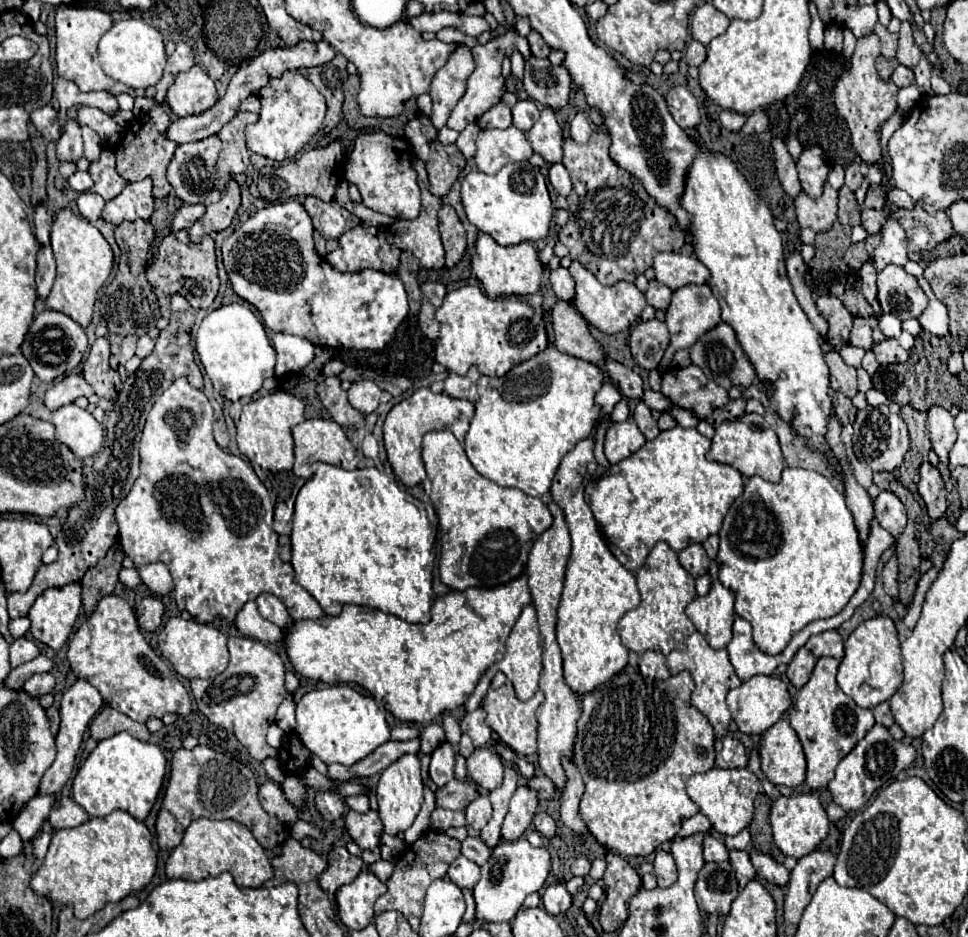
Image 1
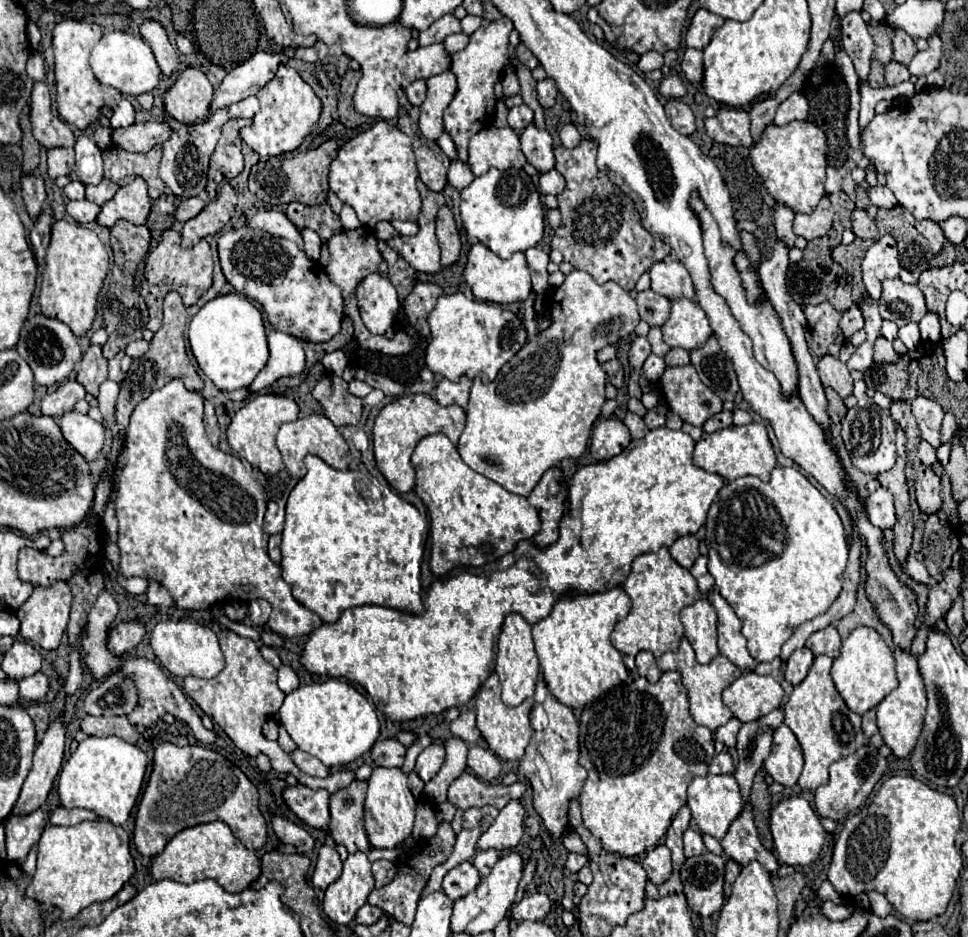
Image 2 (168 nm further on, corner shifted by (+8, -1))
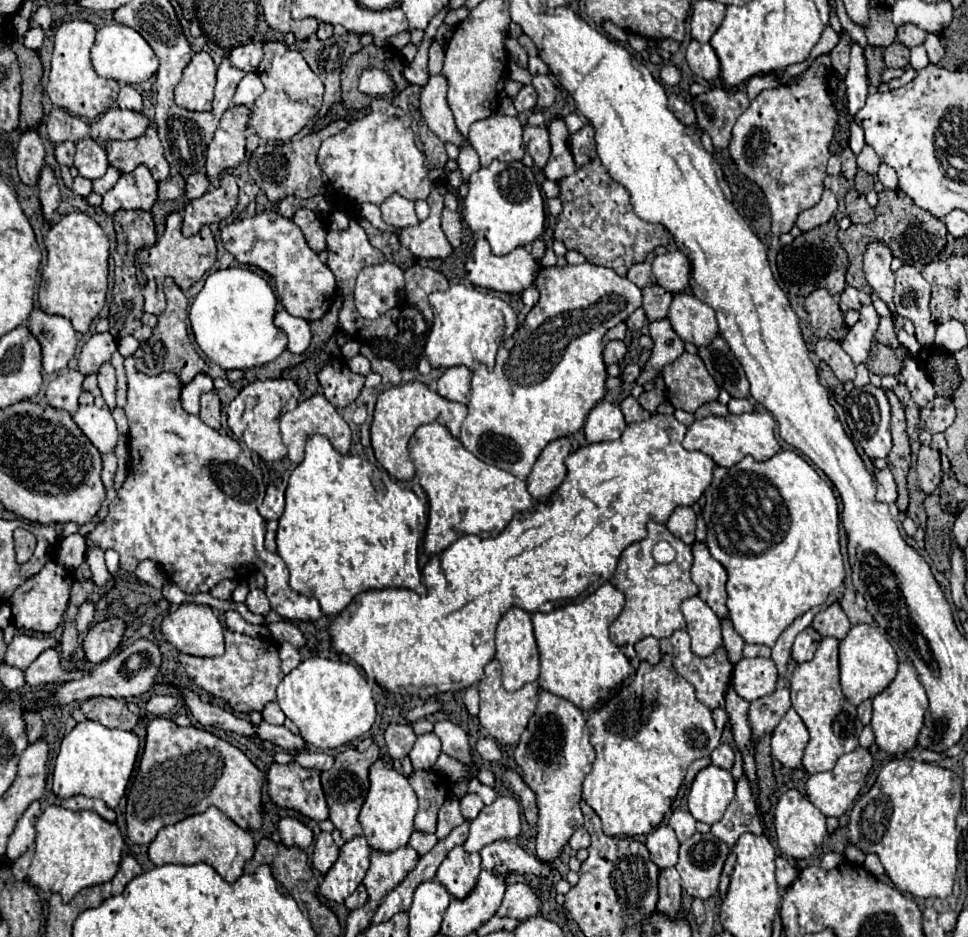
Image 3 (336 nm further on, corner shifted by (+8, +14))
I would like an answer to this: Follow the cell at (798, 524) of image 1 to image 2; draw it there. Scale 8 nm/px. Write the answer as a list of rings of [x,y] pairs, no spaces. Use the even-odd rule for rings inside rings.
[[[776,467],[768,483],[750,475],[728,481],[718,493],[718,501],[708,511],[706,545],[708,571],[716,579],[718,593],[742,621],[742,635],[748,639],[748,651],[758,663],[778,657],[794,629],[828,611],[842,591],[842,577],[848,561],[844,525],[834,505],[794,467]]]

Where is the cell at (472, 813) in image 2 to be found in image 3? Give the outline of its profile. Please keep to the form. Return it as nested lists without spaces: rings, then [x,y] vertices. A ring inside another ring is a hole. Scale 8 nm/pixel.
[[[466,794],[462,800],[460,800],[460,810],[462,810],[462,816],[466,820],[474,820],[480,810],[482,810],[482,800],[476,796],[476,794]]]

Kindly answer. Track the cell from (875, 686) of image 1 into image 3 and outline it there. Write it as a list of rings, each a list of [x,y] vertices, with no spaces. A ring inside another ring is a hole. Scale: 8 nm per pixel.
[[[856,624],[850,628],[846,638],[840,642],[840,684],[850,704],[874,698],[894,680],[898,672],[898,656],[884,634],[868,624]]]

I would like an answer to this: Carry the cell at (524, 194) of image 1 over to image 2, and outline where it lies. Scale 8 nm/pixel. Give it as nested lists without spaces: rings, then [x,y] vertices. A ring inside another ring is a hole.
[[[490,169],[460,191],[460,217],[468,237],[484,243],[492,253],[508,259],[516,251],[534,247],[544,235],[544,205],[524,169]]]

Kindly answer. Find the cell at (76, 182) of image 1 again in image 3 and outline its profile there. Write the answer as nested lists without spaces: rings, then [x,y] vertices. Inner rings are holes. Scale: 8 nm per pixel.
[[[78,176],[78,178],[74,178],[74,184],[72,184],[72,192],[74,192],[76,196],[88,198],[88,196],[92,194],[92,182],[90,182],[88,178],[82,178],[82,176]]]

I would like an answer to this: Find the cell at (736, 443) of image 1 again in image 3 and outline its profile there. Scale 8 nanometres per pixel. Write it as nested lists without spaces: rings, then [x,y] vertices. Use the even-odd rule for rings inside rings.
[[[750,412],[750,414],[740,414],[740,416],[734,416],[734,414],[708,416],[708,418],[696,420],[688,428],[682,446],[686,450],[700,450],[708,454],[722,468],[730,468],[738,464],[748,454],[762,462],[762,460],[772,458],[776,452],[780,452],[780,444],[774,436],[774,426],[776,422],[770,412]]]

